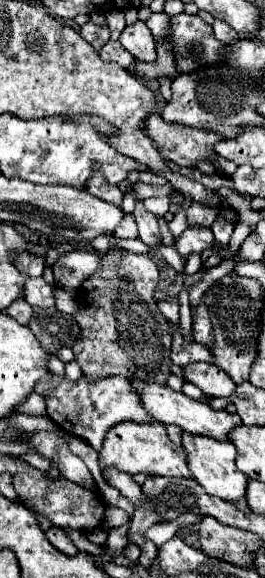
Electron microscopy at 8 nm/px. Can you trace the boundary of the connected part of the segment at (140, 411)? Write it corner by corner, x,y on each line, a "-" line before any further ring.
51,374
51,378
39,382
35,392
47,398
47,414
49,418
67,434
73,434
93,446
97,452
103,446
105,434
119,422
155,422
147,408
141,402
141,396
133,388
133,384
123,376
103,378
103,382
87,382
81,378
79,382
69,382
67,378
59,378

